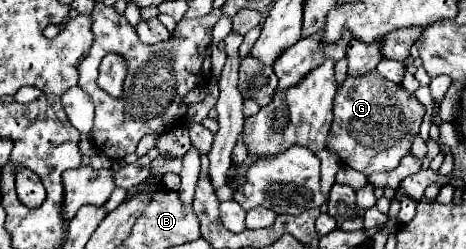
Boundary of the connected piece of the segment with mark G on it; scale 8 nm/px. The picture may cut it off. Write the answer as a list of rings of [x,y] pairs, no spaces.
[[[364,73],[364,77],[346,75],[334,99],[334,121],[326,147],[334,151],[344,165],[364,175],[374,171],[392,171],[400,165],[400,159],[410,153],[424,115],[426,109],[414,93],[408,93],[402,85],[380,77],[380,73]]]

